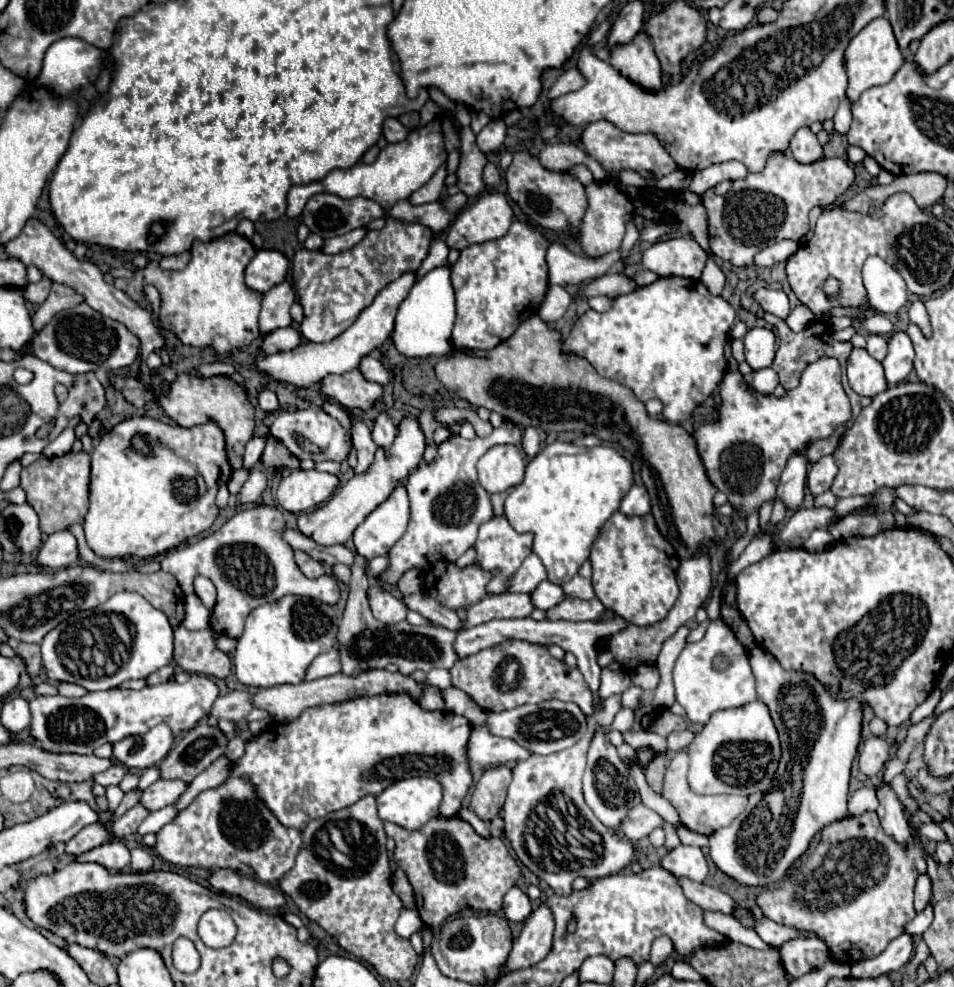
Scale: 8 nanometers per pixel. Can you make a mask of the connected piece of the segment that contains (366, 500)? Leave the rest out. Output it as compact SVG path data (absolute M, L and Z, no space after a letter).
M402 418L398 424L398 434L394 438L392 448L390 450L378 448L376 456L374 456L374 464L366 472L352 476L322 508L318 508L310 514L300 514L298 530L302 534L306 534L308 538L312 538L320 546L344 544L346 540L352 538L354 528L390 496L390 492L396 488L396 484L402 482L404 478L408 478L408 474L414 468L418 468L424 448L426 448L426 440L424 440L424 432L422 432L418 420Z

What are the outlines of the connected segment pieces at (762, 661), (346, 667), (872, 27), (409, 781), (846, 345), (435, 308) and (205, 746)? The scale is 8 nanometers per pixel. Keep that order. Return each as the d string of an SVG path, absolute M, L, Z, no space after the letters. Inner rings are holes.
M756 645L750 650L750 666L756 676L756 692L758 698L768 706L770 716L774 720L774 726L780 736L782 744L782 758L780 758L780 768L790 776L786 778L786 806L784 812L778 820L772 818L768 806L762 806L762 798L758 794L750 796L746 810L726 828L716 830L710 836L710 858L712 862L730 878L734 878L742 886L766 886L772 882L778 882L788 868L808 850L812 838L826 826L838 820L844 820L848 816L846 810L846 800L848 800L848 784L850 784L850 770L852 762L858 752L858 744L862 738L862 702L848 698L842 700L836 694L828 694L830 690L826 684L816 680L814 676L806 672L786 672L770 652Z
M356 554L356 562L352 564L352 580L350 580L350 596L346 602L344 618L338 628L338 650L340 650L340 664L342 674L356 676L360 672L366 672L370 668L386 668L388 664L396 664L402 674L412 674L414 670L430 672L432 668L446 668L450 670L452 664L458 660L452 642L456 638L456 632L450 632L442 626L412 626L406 620L398 624L382 624L378 622L368 606L366 600L366 588L370 586L368 576L364 574L366 560Z
M880 16L880 18L872 20L870 24L866 24L860 30L860 34L852 38L852 42L848 44L846 54L844 54L844 64L846 64L846 74L848 74L846 96L848 96L850 104L854 104L864 90L890 82L892 76L898 72L898 68L904 64L904 60L906 58L904 58L904 54L900 52L900 48L896 44L892 26L884 16Z
M404 778L388 786L382 794L376 796L378 804L378 816L382 820L394 822L406 830L418 830L422 828L430 818L434 818L442 802L442 784L434 778Z
M764 314L764 320L768 324L772 324L776 328L776 338L778 338L778 352L776 352L776 358L772 362L772 370L778 374L780 378L780 384L784 386L784 390L790 390L790 388L796 388L798 386L798 380L802 376L802 372L806 370L806 364L822 358L822 356L834 356L838 362L840 362L841 372L842 372L842 384L844 384L844 390L852 402L852 418L856 418L860 414L860 410L864 406L868 406L872 400L870 398L864 398L864 396L858 396L858 394L852 394L852 388L848 386L848 380L846 380L846 360L852 352L852 344L850 342L836 342L832 338L832 332L828 326L820 324L820 322L814 322L810 324L808 328L804 328L802 332L792 332L788 328L788 324L782 320L782 318L776 318L772 314Z
M440 266L430 270L420 278L410 294L402 300L396 312L392 342L396 350L406 358L430 358L430 356L448 356L454 346L450 340L454 326L454 290L450 284L450 268Z
M200 722L196 728L180 736L168 756L158 764L160 778L184 780L190 784L202 770L224 754L226 736L220 728Z

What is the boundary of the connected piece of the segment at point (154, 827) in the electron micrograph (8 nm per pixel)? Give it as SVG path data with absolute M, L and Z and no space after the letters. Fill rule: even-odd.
M170 804L170 806L166 806L166 808L160 808L158 812L150 812L148 816L146 816L146 820L138 826L138 834L148 834L148 832L158 832L162 826L166 826L166 824L170 824L170 820L174 820L176 816L178 816L180 812L176 810L176 806L174 804Z

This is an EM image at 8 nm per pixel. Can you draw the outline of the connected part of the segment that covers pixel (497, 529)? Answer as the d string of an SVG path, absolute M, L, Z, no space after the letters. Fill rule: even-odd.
M492 516L490 520L486 520L486 522L480 524L478 538L474 542L476 558L474 558L472 564L476 564L478 568L482 568L484 572L492 572L492 578L486 584L486 594L494 596L494 594L506 594L508 592L510 576L522 566L522 560L532 552L532 540L534 540L532 532L518 534L510 526L510 522L506 520L506 516Z

